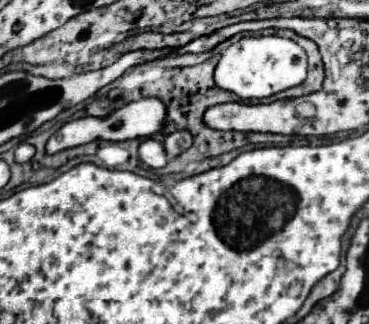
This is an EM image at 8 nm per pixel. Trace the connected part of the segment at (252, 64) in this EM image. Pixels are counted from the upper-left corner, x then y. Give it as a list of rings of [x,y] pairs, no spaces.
[[[278,35],[242,37],[220,53],[214,69],[214,81],[220,89],[232,91],[242,99],[264,99],[306,79],[306,53],[300,45]]]

